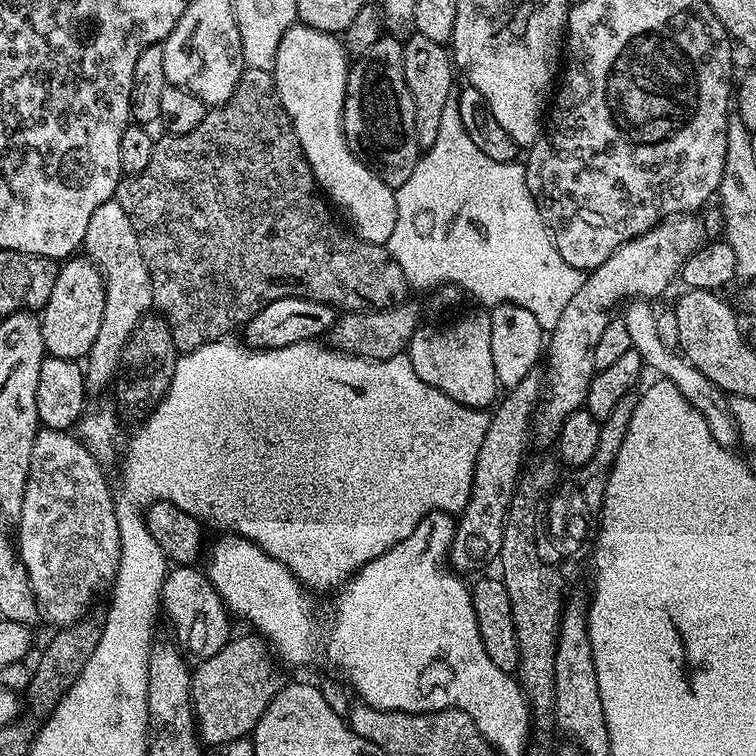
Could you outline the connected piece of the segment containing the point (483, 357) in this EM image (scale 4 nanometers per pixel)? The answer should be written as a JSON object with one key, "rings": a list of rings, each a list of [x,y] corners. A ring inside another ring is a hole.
{"rings":[[[487,311],[472,312],[461,320],[452,320],[437,328],[417,328],[408,343],[406,355],[414,374],[418,374],[422,382],[454,398],[454,402],[481,410],[491,409],[497,403],[501,387],[494,374],[494,357],[490,351],[490,315]]]}

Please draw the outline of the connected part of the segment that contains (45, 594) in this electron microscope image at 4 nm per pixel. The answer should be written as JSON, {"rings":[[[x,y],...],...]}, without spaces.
{"rings":[[[45,427],[37,431],[34,448],[30,450],[30,472],[22,494],[18,555],[24,563],[24,573],[28,576],[28,584],[40,607],[40,615],[45,621],[48,619],[50,623],[56,624],[52,626],[63,626],[81,619],[89,611],[87,608],[92,595],[99,588],[107,589],[118,570],[120,539],[114,492],[108,489],[108,480],[100,464],[98,457],[86,450],[79,435]]]}

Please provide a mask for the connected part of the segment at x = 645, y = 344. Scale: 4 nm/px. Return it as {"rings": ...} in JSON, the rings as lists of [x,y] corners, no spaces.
{"rings":[[[648,298],[629,300],[622,308],[622,319],[626,322],[626,331],[630,334],[632,348],[638,350],[645,369],[650,373],[657,372],[657,377],[669,380],[685,398],[694,405],[708,423],[712,437],[719,444],[732,446],[738,440],[738,420],[733,416],[729,397],[718,386],[706,378],[706,374],[698,371],[690,361],[685,360],[676,348],[666,346],[662,337],[658,334],[658,322],[656,321],[657,309],[652,308],[653,301]]]}

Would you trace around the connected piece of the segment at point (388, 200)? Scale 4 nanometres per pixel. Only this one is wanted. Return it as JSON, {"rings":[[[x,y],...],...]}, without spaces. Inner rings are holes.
{"rings":[[[297,22],[290,30],[286,30],[286,34],[282,34],[282,42],[278,42],[278,54],[274,58],[271,73],[278,90],[278,98],[294,126],[294,134],[316,179],[316,187],[327,197],[333,209],[339,212],[340,208],[339,215],[345,216],[343,219],[357,238],[371,244],[387,245],[390,234],[394,234],[394,222],[398,222],[396,193],[353,152],[344,137],[344,99],[349,67],[350,53],[344,49],[344,41],[339,35]]]}

